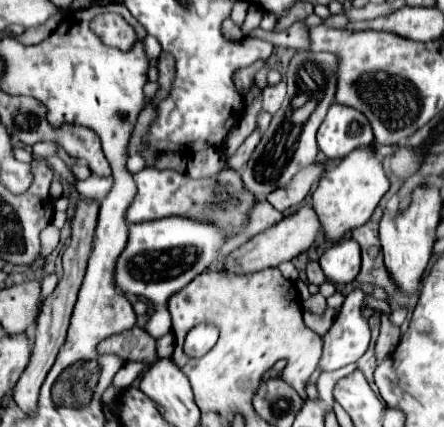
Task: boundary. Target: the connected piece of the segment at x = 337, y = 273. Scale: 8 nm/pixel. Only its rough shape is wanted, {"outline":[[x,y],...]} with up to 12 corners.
{"outline":[[355,239],[331,245],[319,259],[329,281],[351,283],[361,269]]}

